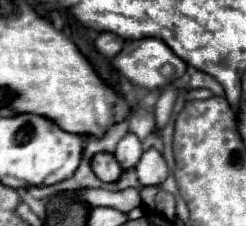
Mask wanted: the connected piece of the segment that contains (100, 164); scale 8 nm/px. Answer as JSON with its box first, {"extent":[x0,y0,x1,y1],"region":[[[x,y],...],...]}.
{"extent":[91,153,123,183],"region":[[[99,153],[95,155],[95,161],[91,161],[91,167],[95,163],[95,175],[105,183],[117,183],[123,177],[123,167],[111,153]]]}

